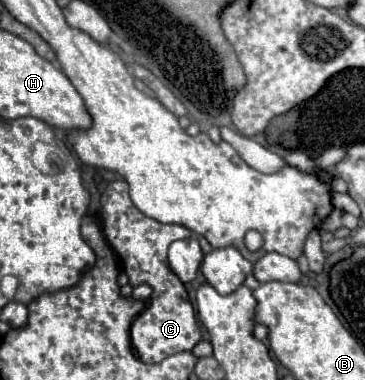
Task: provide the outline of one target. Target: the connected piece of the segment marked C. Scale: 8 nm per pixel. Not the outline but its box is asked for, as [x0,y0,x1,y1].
[101,181,201,363]

